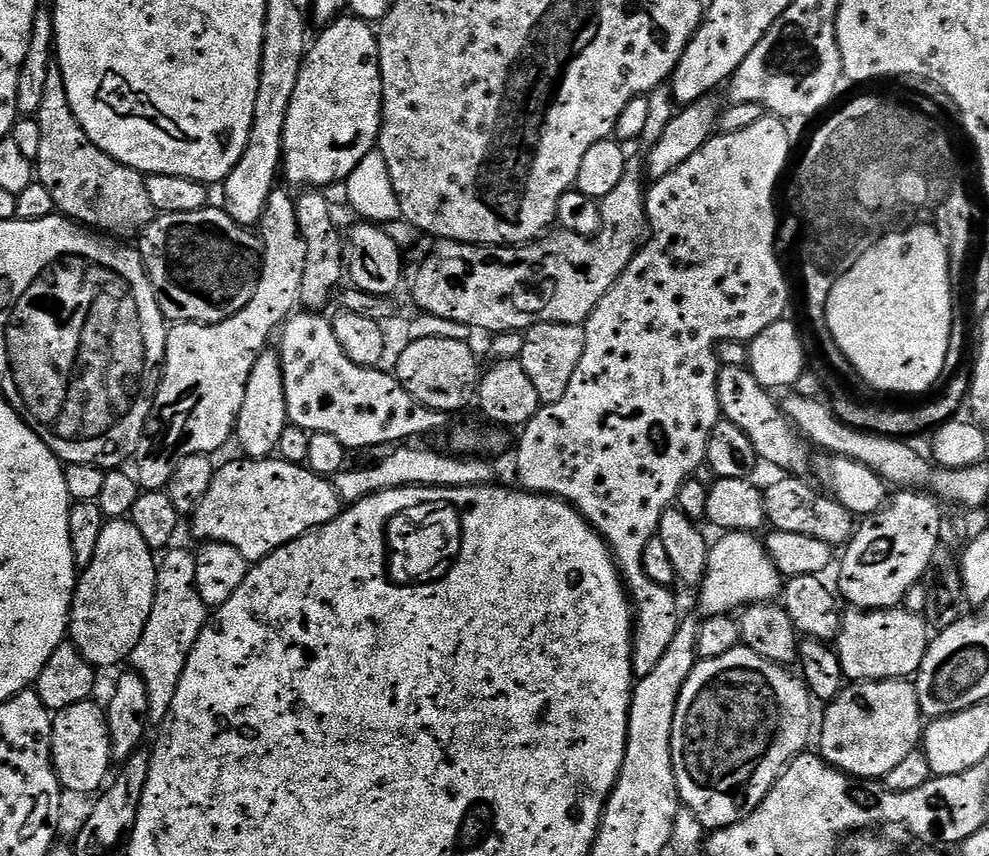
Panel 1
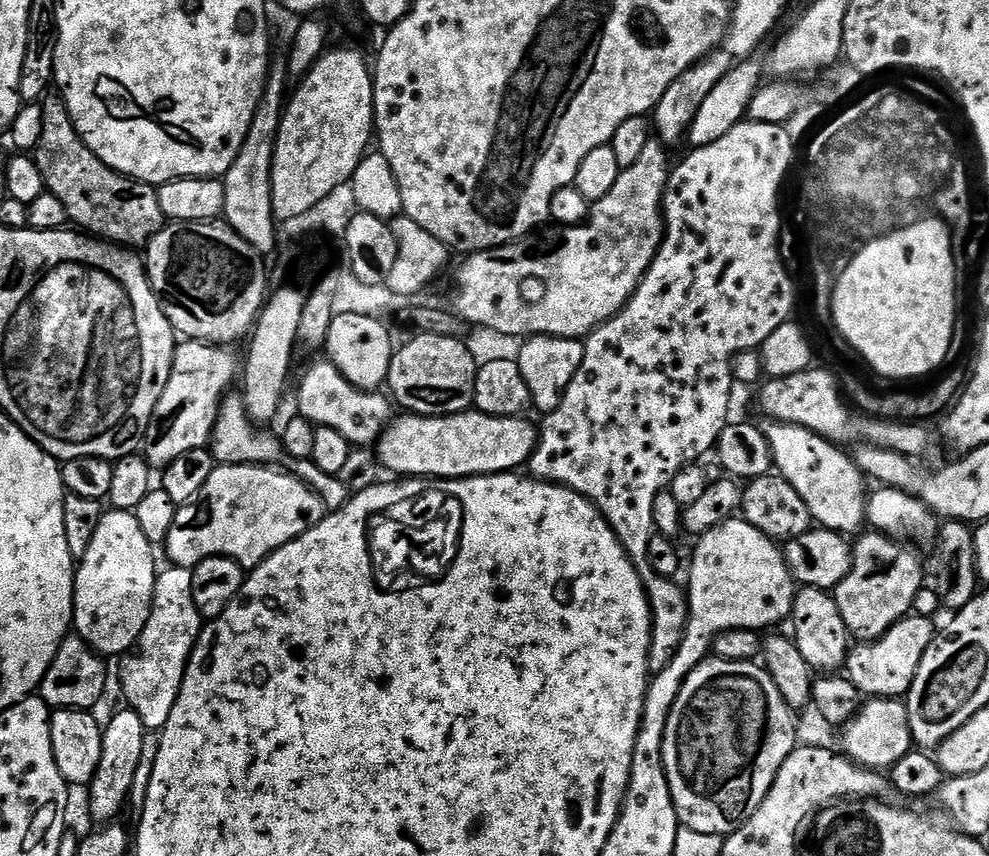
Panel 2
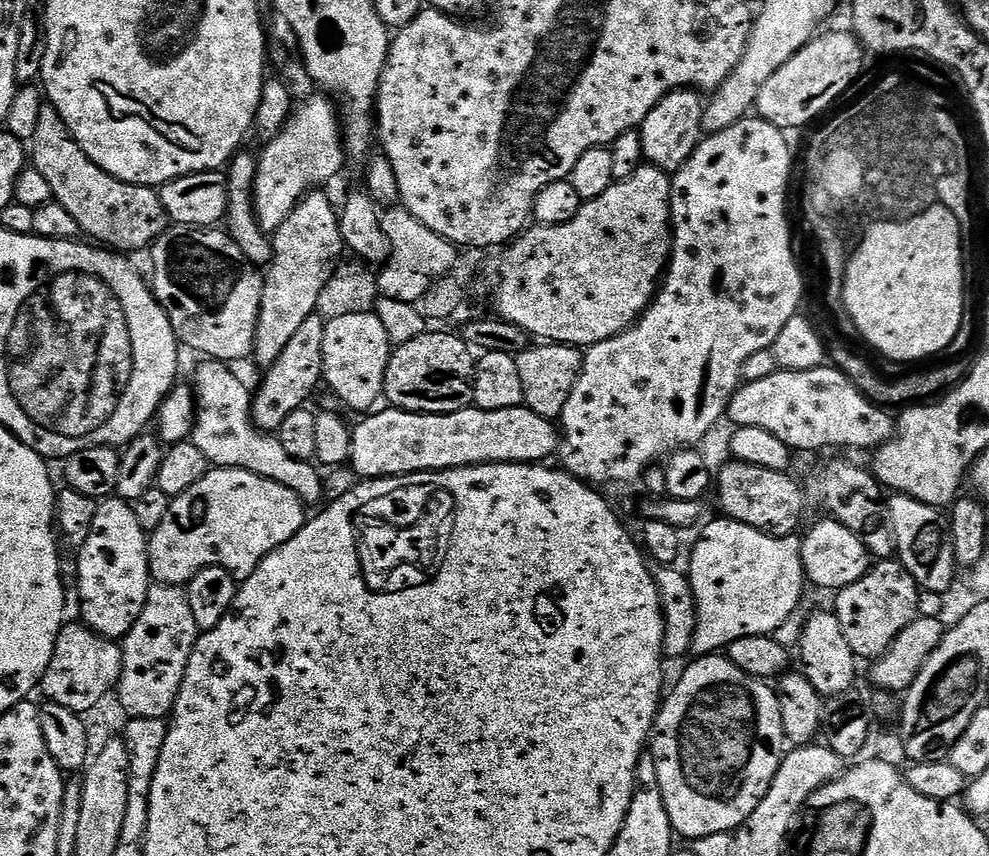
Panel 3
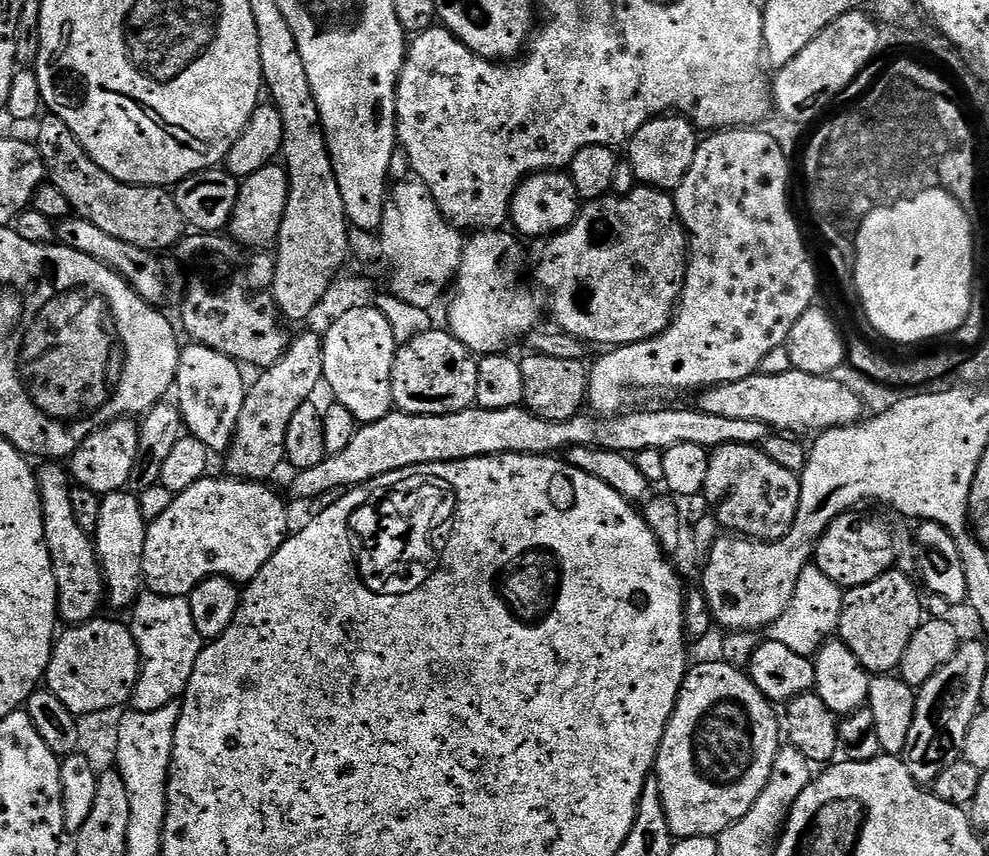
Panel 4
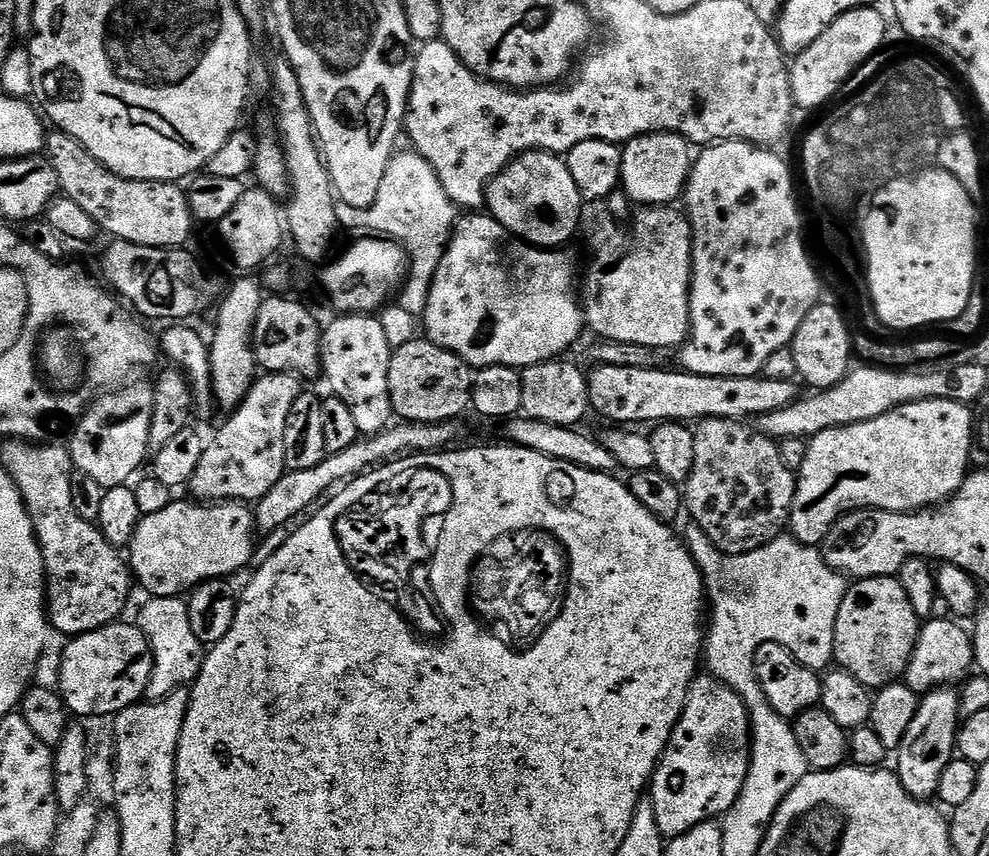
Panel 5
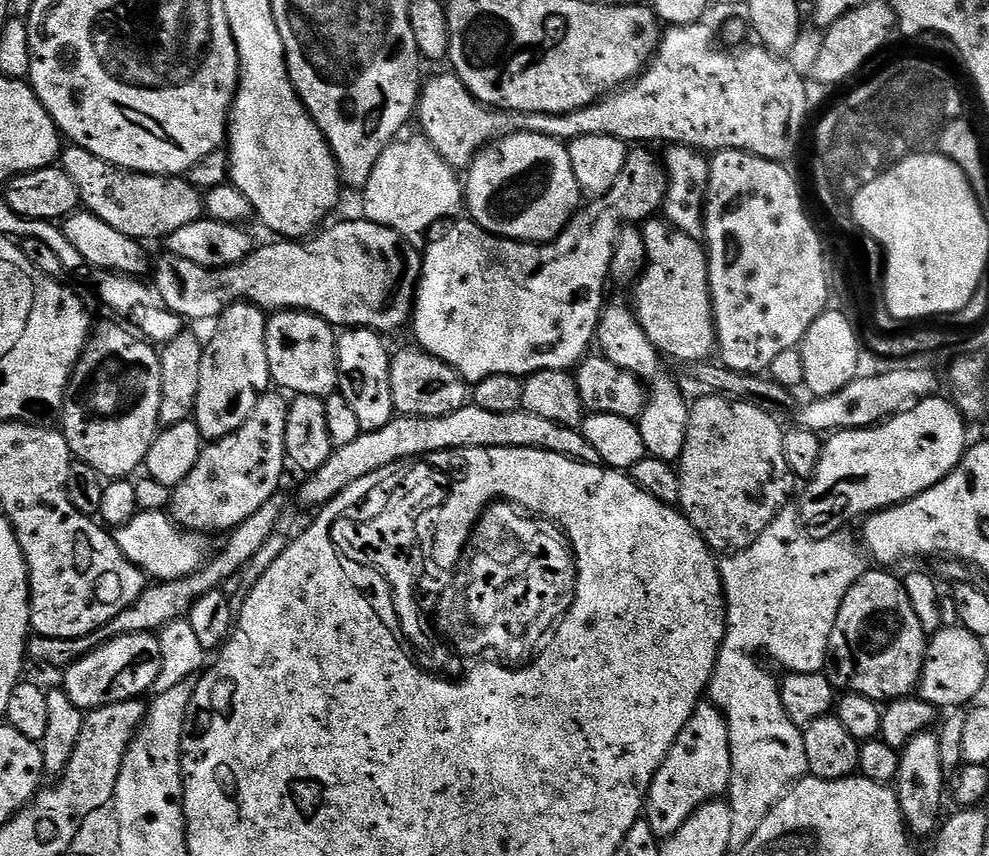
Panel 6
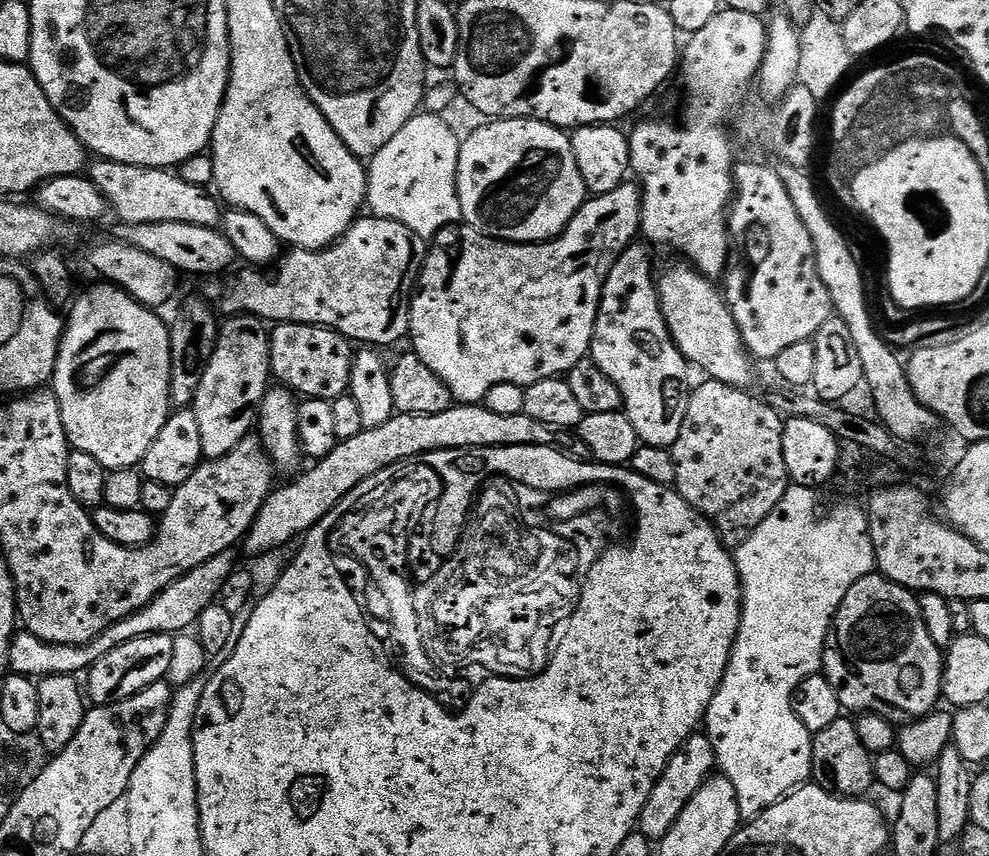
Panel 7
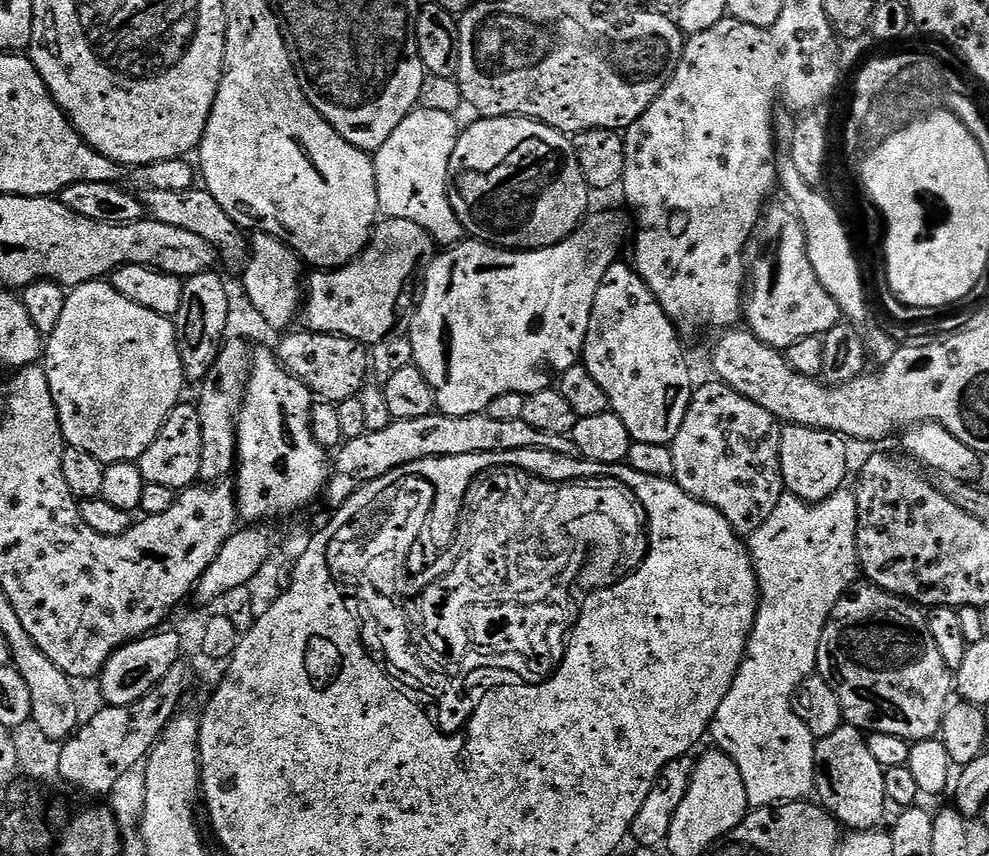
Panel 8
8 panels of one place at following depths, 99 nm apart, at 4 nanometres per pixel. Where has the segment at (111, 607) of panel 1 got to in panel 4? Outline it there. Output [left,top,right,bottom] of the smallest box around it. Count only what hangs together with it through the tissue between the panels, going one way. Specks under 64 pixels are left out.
[94,490,149,609]

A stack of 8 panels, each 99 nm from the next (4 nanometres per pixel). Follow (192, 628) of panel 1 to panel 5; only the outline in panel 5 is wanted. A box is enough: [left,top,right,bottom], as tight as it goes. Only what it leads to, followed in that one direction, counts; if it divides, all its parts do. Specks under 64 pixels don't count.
[136,597,206,700]

